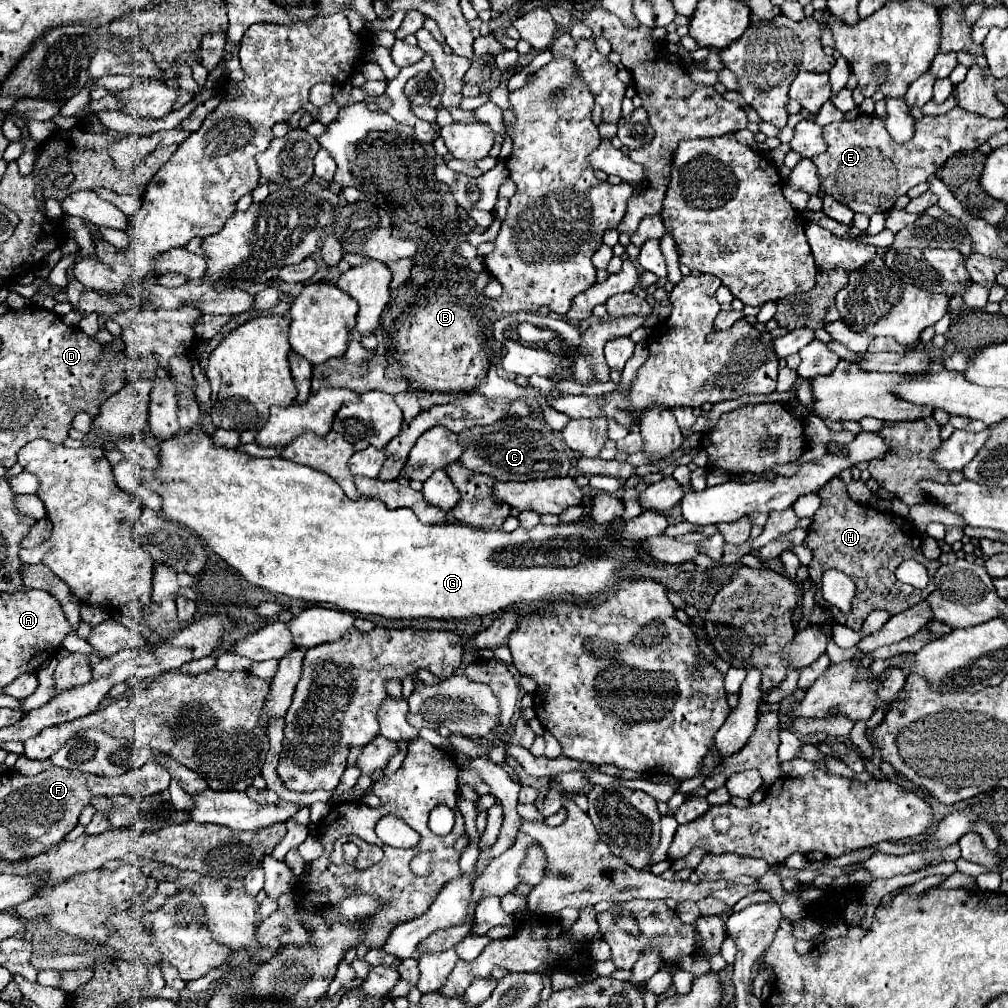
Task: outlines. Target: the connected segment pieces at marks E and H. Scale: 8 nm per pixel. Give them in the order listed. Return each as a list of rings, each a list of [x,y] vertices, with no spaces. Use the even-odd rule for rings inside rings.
[[[953,107],[943,115],[925,115],[917,119],[915,135],[909,143],[893,143],[885,131],[883,117],[861,113],[851,121],[825,125],[823,133],[827,151],[817,155],[813,161],[819,167],[819,179],[825,193],[833,195],[839,203],[865,215],[887,213],[895,205],[897,197],[933,177],[951,155],[959,151],[975,151],[1003,129],[1007,129],[1005,117],[989,119],[961,107]]]
[[[839,477],[831,479],[819,491],[819,497],[821,497],[821,507],[813,517],[813,523],[807,529],[807,539],[805,539],[805,545],[813,551],[813,561],[809,565],[809,577],[817,585],[817,593],[815,593],[817,603],[821,607],[827,607],[833,613],[833,619],[837,623],[847,625],[853,631],[861,631],[863,621],[867,619],[869,613],[881,609],[881,611],[889,611],[891,615],[897,615],[917,605],[919,601],[923,601],[935,589],[931,579],[941,563],[925,559],[921,551],[921,535],[913,535],[903,517],[895,513],[881,513],[869,505],[857,505],[849,497],[847,485]],[[905,559],[917,559],[919,563],[927,567],[929,571],[927,589],[915,589],[911,585],[897,581],[895,569]],[[833,567],[849,575],[857,585],[857,593],[853,597],[853,607],[849,613],[843,613],[833,605],[825,605],[825,599],[821,597],[821,577],[827,569],[833,569]]]

